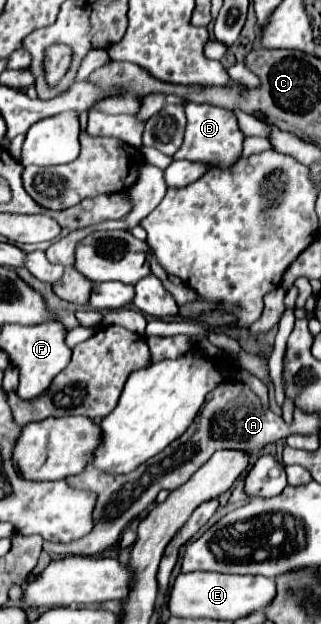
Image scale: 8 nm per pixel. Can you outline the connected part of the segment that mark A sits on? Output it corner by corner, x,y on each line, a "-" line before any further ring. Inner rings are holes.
224,382
220,386
226,386
226,396
208,396
208,404
200,408
196,420
192,422
192,428
180,436
180,440
174,440
160,452
160,456
152,456
152,460
146,460
136,470
128,474
108,474
104,470
88,468
82,474
70,476
68,484
76,488
92,488
92,492
98,494
98,504
94,512
96,528
84,536
84,540
76,540
72,544
44,544
46,552
54,552
60,556
94,556
108,546
118,542
120,532
128,526
132,518
136,518
142,510
146,510
158,496
160,490
176,490
180,488
200,466
204,466
210,456
216,450
242,450
248,454
258,454
264,446
276,444
278,440
286,438
288,426
284,420
272,412
268,404
262,404
262,400
244,384
236,382

